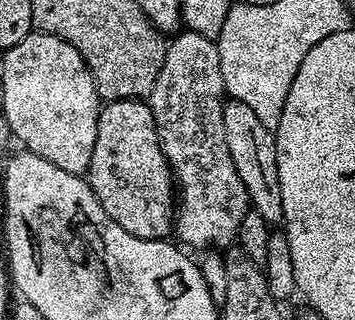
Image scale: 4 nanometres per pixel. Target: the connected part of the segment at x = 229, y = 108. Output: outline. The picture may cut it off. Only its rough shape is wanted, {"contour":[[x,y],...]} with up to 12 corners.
{"contour":[[230,98],[219,129],[251,207],[283,222],[275,134]]}

